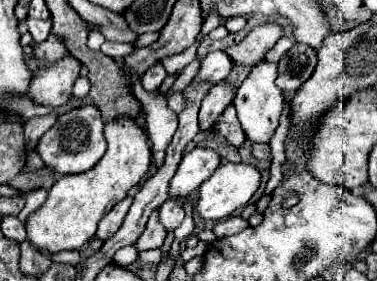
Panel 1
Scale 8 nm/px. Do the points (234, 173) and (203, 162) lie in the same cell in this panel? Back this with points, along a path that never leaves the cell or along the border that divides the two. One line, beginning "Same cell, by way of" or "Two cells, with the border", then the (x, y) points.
Two cells, with the border (197, 193), (200, 186), (214, 174), (216, 168), (221, 163)

